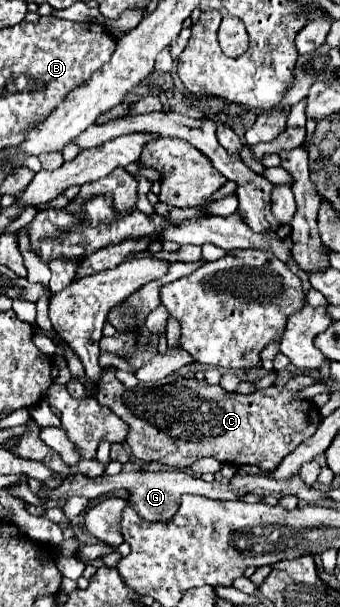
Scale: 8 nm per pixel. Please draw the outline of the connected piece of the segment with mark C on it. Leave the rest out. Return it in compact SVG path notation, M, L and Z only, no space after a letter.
M104 369L98 385L98 403L112 409L120 419L124 419L130 427L126 443L130 451L140 461L158 461L170 467L190 467L194 461L202 457L214 457L220 463L228 465L256 465L262 471L274 471L280 461L290 455L304 439L312 437L320 423L318 409L312 401L296 401L296 391L312 385L314 379L308 375L292 377L284 387L272 385L262 391L254 391L248 395L228 393L220 385L208 385L206 381L198 379L178 379L174 383L162 387L144 387L138 385L136 389L126 389L114 375L114 369Z

